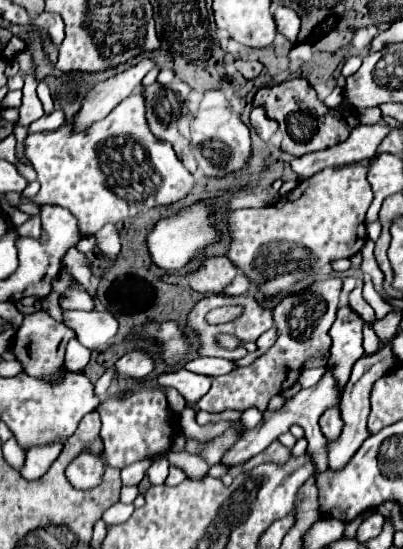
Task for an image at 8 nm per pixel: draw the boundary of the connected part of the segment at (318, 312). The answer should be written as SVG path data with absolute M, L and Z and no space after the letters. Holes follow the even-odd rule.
M329 278L317 282L317 290L305 294L305 292L295 292L279 300L275 306L273 318L275 326L279 330L277 342L263 354L259 356L253 364L245 368L237 368L225 376L217 376L211 384L211 390L199 400L199 408L207 412L225 412L225 410L247 410L247 408L257 408L259 412L265 412L267 402L293 386L301 374L303 362L309 356L319 356L331 346L331 336L329 328L335 320L335 312L339 308L339 292L341 292L341 278ZM305 304L309 310L309 318L295 318L293 310Z

